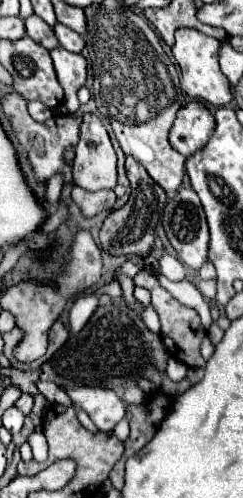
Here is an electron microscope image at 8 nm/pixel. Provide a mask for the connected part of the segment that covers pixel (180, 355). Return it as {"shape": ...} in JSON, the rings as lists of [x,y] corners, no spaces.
{"shape":[[[140,271],[136,277],[134,277],[134,283],[138,287],[144,287],[150,291],[152,295],[152,305],[156,309],[156,313],[160,315],[160,325],[162,325],[162,339],[164,339],[164,345],[168,349],[168,353],[174,353],[172,357],[176,361],[182,361],[186,363],[188,367],[204,367],[204,359],[200,357],[200,343],[204,339],[204,333],[200,331],[202,325],[200,325],[200,317],[194,309],[182,305],[178,299],[174,299],[160,283],[154,275],[150,275],[148,271]]]}

